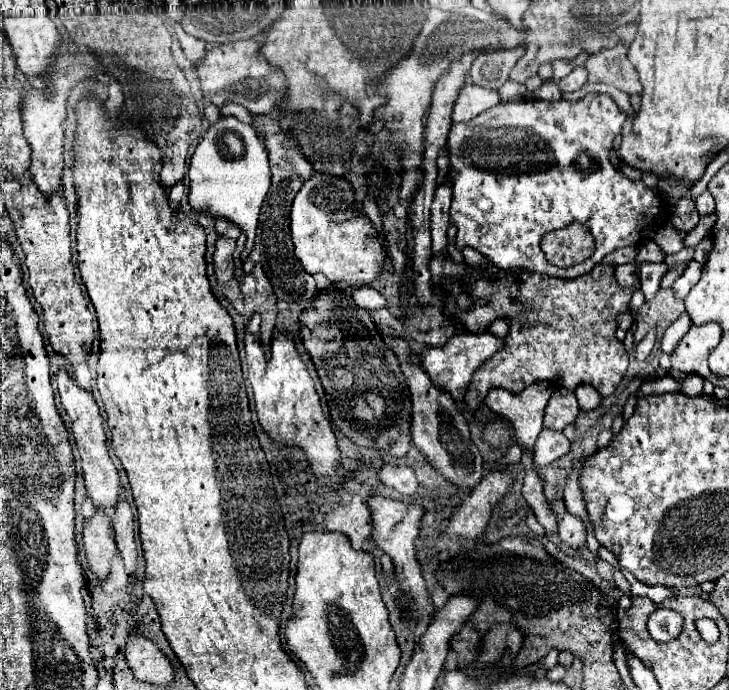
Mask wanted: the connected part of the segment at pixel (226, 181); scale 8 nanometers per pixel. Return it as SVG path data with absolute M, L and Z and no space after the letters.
M234 116L220 118L198 142L190 160L188 176L188 202L192 212L206 212L212 218L226 218L228 222L236 224L246 234L246 248L242 252L242 262L246 262L255 245L262 202L272 184L268 154L262 140L256 136L256 130L250 124L236 120Z

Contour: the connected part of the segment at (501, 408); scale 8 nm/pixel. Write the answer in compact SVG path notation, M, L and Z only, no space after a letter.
M536 382L520 394L510 394L504 388L490 388L484 402L490 410L502 412L516 428L516 440L528 448L534 446L542 426L544 408L550 400L550 384Z

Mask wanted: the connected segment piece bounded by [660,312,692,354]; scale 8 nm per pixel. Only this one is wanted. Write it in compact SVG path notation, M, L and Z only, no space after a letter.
M684 312L676 322L672 322L672 324L666 328L666 332L664 332L662 340L660 340L660 344L662 344L662 352L670 354L672 348L680 342L680 338L688 332L690 326L692 326L692 320L690 320L690 316Z

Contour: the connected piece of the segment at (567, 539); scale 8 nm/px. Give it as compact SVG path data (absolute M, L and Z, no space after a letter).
M552 500L550 508L558 518L558 536L560 536L560 540L574 550L584 548L586 546L586 526L584 526L584 522L578 516L572 516L566 510L564 500Z

